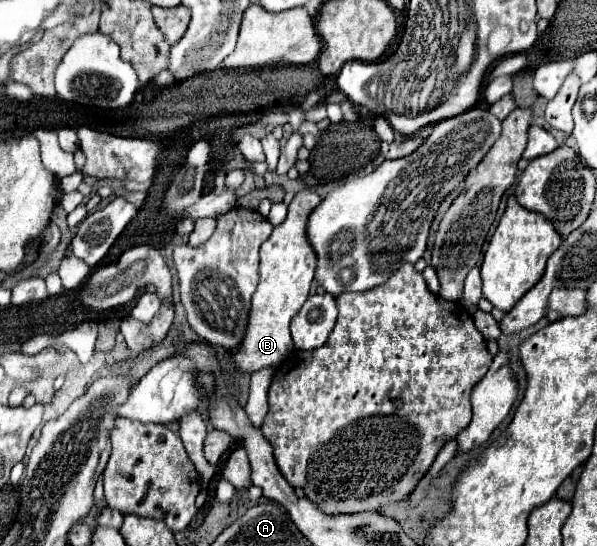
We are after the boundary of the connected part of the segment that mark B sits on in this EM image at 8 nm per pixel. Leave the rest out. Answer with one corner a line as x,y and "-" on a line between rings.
312,189
296,193
284,223
274,227
270,239
260,247
260,283
252,297
248,333
238,353
232,353
232,363
236,363
236,367
244,373
254,373
264,367
278,367
294,351
290,321
308,299
318,263
318,257
306,237
306,221
320,201
322,197

